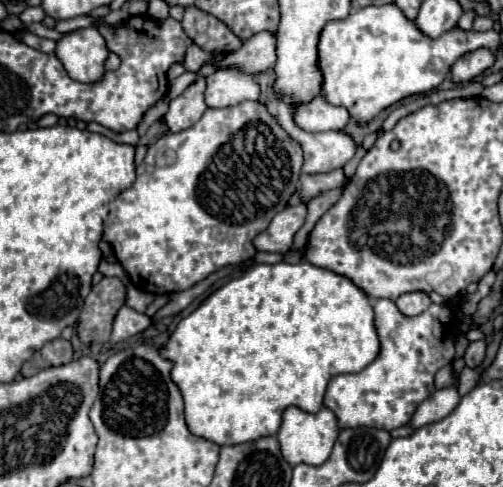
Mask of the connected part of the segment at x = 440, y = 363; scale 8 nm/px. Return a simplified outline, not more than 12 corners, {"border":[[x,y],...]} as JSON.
{"border":[[459,298],[375,300],[379,356],[333,376],[339,428],[395,430],[453,362]]}

